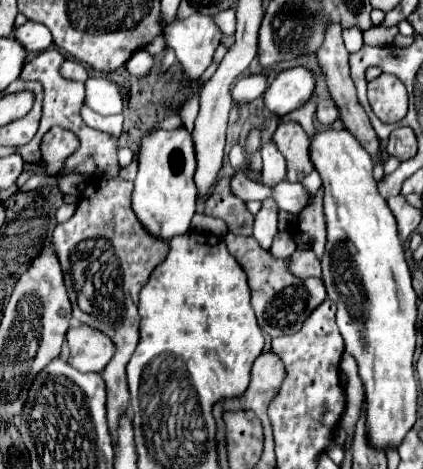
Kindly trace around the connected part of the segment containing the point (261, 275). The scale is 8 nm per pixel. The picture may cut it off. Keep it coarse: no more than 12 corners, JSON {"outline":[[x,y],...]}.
{"outline":[[227,233],[271,335],[293,335],[327,293],[299,279],[255,237]]}

